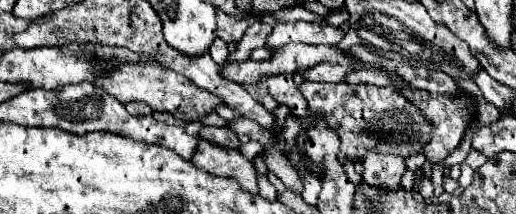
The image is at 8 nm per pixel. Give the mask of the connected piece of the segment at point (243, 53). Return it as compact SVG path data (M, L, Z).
M253 24L253 28L249 28L249 32L245 32L245 36L239 40L235 52L229 54L227 62L249 60L249 56L251 56L251 52L255 48L265 46L265 40L267 40L269 32L271 32L271 26L267 26L267 24Z

